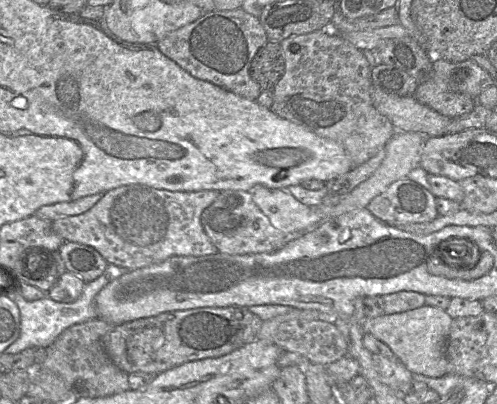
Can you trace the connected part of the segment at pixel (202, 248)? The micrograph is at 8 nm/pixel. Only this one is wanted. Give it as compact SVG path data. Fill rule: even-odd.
M142 184L124 185L105 192L88 211L52 221L52 229L65 242L96 249L108 262L131 270L160 263L172 256L218 253L205 233L201 214L221 191L168 191Z

